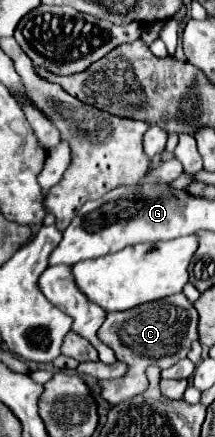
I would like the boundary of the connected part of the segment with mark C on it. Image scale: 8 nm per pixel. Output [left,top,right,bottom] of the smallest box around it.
[98,294,198,404]

